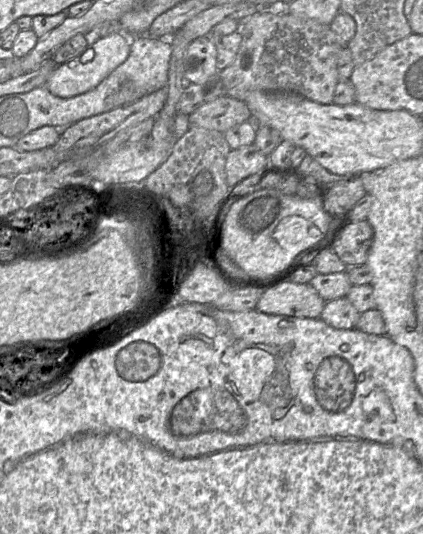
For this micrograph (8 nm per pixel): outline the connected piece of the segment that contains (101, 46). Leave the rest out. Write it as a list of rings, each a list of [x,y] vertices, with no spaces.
[[[113,33],[98,39],[89,48],[94,51],[94,57],[91,61],[80,63],[81,56],[78,56],[54,69],[44,85],[51,94],[60,98],[70,98],[92,90],[127,59],[131,41],[123,33]]]

